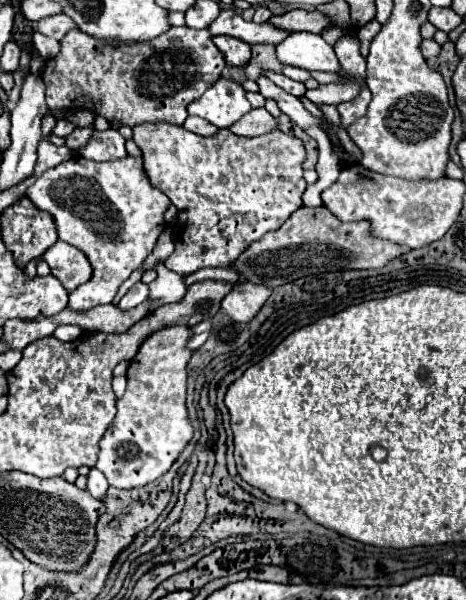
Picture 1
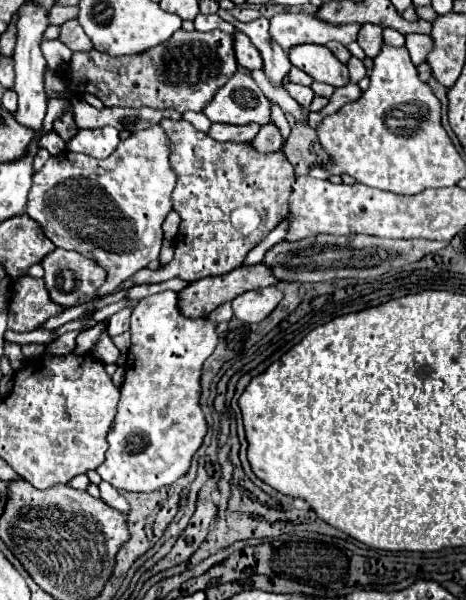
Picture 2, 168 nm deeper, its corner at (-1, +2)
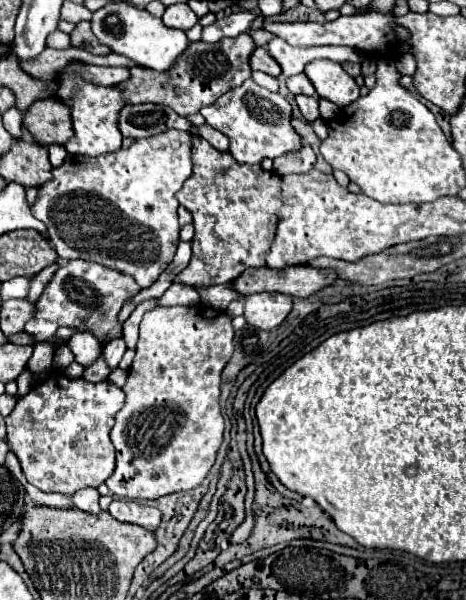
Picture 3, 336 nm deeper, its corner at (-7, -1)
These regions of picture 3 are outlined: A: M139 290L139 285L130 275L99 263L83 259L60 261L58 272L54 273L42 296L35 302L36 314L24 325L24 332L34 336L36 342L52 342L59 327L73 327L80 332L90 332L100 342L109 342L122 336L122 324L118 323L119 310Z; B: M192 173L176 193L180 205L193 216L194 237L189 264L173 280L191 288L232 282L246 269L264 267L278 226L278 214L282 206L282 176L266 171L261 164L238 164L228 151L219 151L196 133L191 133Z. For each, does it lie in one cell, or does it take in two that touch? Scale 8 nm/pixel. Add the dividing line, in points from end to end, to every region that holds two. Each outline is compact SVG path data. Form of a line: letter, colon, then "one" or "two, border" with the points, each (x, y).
A: one
B: one

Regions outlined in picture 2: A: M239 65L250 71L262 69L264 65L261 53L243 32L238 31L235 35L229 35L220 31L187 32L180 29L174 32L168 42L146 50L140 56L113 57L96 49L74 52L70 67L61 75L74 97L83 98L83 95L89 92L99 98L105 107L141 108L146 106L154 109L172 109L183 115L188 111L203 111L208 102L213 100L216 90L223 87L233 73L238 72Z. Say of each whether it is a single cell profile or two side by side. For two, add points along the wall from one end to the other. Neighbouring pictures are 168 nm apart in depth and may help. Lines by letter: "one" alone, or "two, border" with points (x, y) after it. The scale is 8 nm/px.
A: two, border (234, 35), (234, 54), (238, 65)

